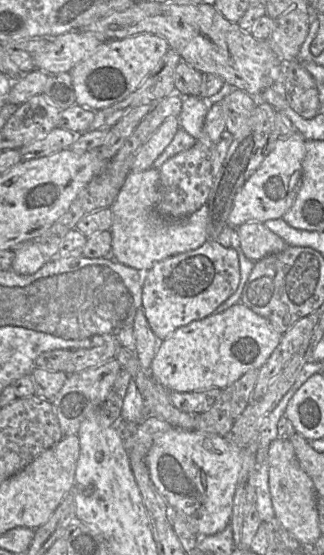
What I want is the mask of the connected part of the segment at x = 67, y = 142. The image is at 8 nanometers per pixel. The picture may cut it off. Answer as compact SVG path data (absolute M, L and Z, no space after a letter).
M56 127L46 136L21 147L19 150L21 160L31 160L49 156L53 153L68 149L76 139L76 133Z

